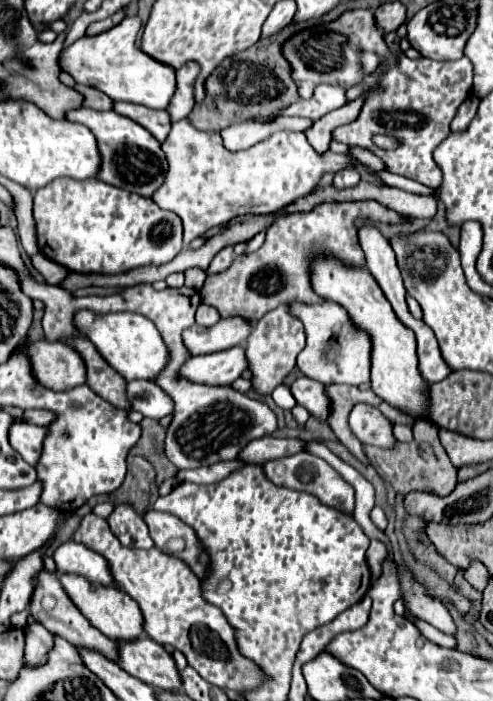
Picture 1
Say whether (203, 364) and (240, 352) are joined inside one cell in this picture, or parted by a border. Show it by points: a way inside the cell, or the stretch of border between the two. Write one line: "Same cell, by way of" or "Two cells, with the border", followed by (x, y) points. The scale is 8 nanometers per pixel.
Same cell, by way of (221, 357)

